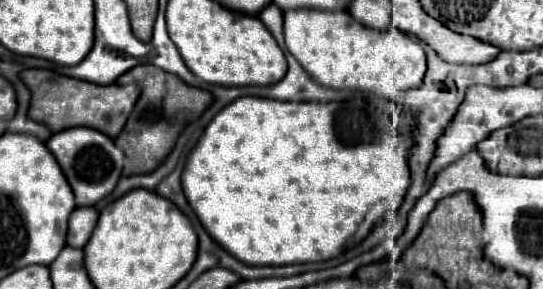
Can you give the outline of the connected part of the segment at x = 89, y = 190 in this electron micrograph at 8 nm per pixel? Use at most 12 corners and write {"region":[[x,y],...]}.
{"region":[[93,128],[53,134],[77,206],[93,206],[121,178],[123,152]]}

